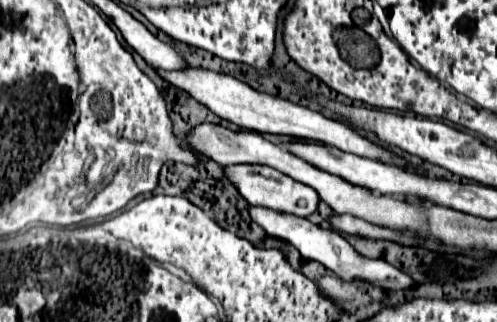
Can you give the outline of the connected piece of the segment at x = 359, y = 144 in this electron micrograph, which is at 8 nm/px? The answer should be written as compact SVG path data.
M188 68L188 72L164 72L164 70L158 70L158 72L164 80L174 84L176 88L186 90L198 102L208 106L214 114L218 114L220 118L224 118L228 122L238 124L240 128L262 132L262 134L268 132L268 134L286 134L286 136L302 138L302 140L316 140L316 142L324 142L328 146L336 146L342 152L352 152L356 156L368 156L374 160L384 160L388 164L400 164L404 168L410 168L408 164L404 164L400 158L396 158L390 152L388 152L388 156L384 156L384 148L376 146L374 142L370 142L368 138L358 134L354 128L350 128L348 124L344 124L340 120L326 118L316 110L292 104L292 102L282 100L278 96L256 92L250 86L246 86L244 82L240 82L228 74L218 74L218 72L200 70L200 68Z

